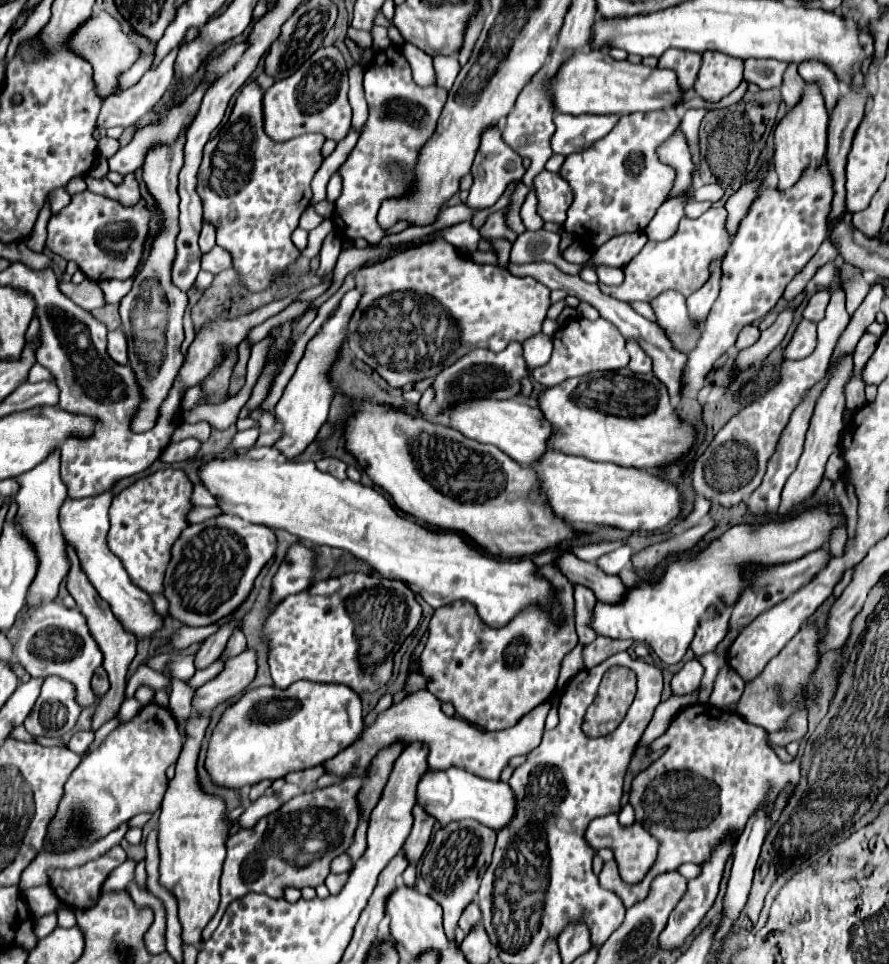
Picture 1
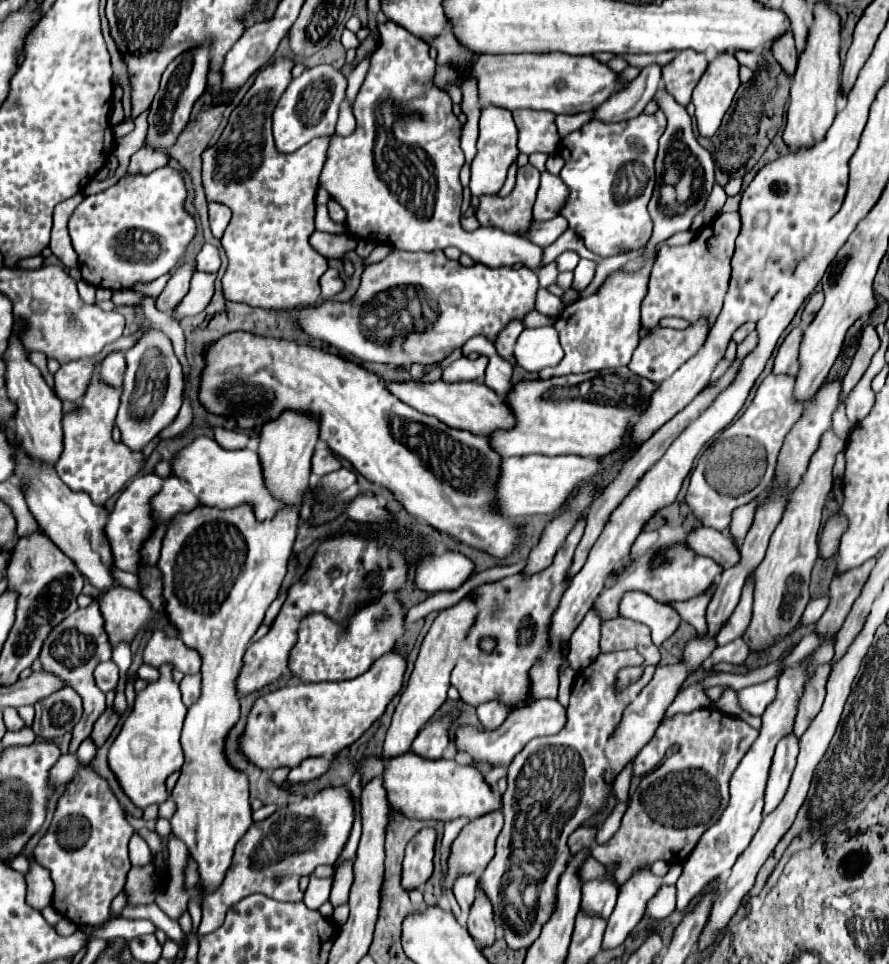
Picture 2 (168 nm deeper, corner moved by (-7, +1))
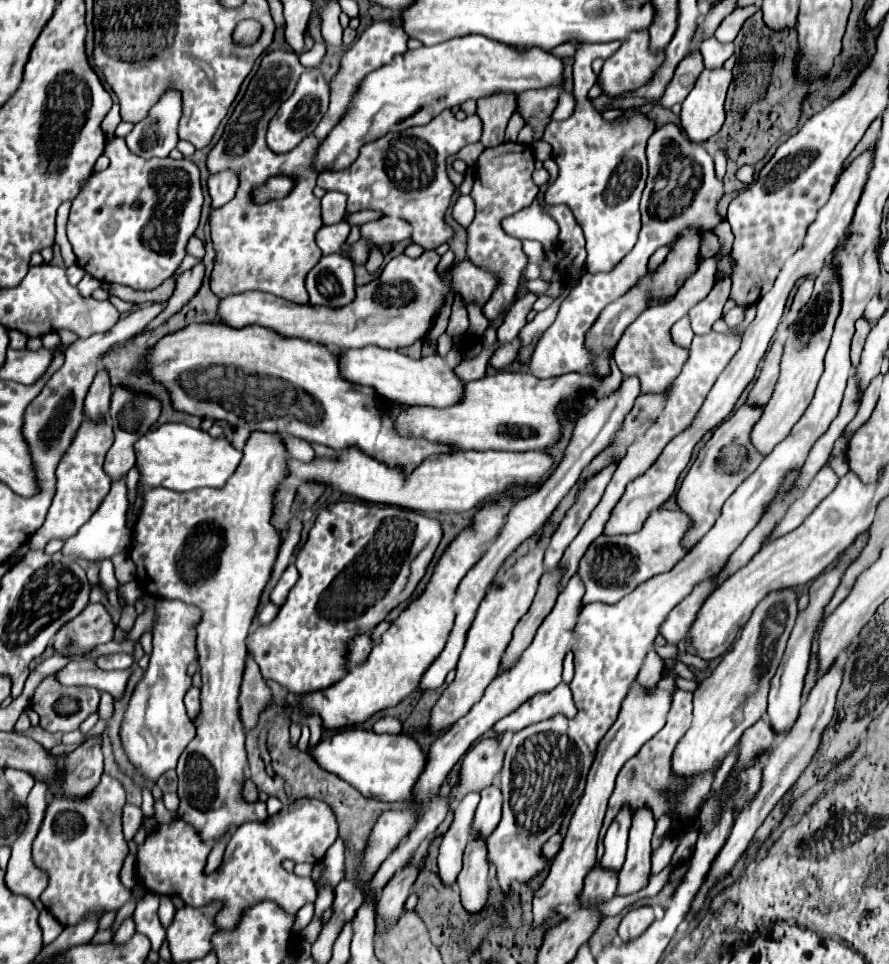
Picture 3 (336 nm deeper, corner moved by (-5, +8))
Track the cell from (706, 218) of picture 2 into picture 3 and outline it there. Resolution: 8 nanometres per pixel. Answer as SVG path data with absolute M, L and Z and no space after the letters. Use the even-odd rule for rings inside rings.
M718 149L714 157L715 174L718 180L724 178L726 174L727 158L723 149Z

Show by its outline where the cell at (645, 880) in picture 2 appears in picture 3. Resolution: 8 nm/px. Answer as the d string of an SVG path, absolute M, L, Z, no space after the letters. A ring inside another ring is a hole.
M638 808L632 816L630 840L628 840L628 854L626 862L620 870L618 890L616 896L628 896L632 892L642 890L650 878L650 840L654 832L654 814L650 808Z

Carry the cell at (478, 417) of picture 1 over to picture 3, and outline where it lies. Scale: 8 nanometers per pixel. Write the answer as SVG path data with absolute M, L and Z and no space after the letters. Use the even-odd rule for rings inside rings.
M366 346L358 350L344 350L338 354L340 376L348 382L370 386L378 396L386 400L398 400L410 406L452 406L464 394L464 382L454 374L454 366L460 362L460 352L454 348L446 358L424 356L414 360L398 350L386 350L378 346Z

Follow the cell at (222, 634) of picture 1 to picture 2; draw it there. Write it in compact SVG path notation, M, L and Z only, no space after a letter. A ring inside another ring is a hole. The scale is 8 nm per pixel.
M196 673L196 675L186 675L182 681L180 681L180 691L182 691L182 701L186 705L192 705L198 701L200 697L200 683L202 683L202 675Z

